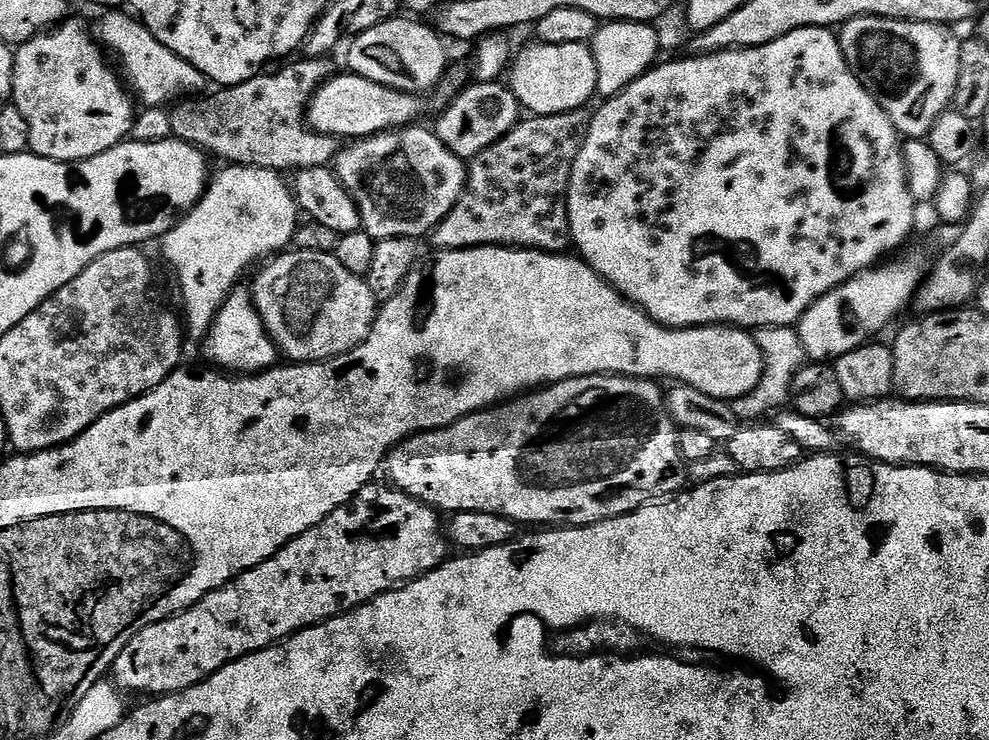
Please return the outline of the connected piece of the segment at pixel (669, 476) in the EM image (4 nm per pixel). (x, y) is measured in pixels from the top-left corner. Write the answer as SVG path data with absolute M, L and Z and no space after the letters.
M605 374L602 376L571 376L568 380L559 380L539 390L521 394L507 402L501 402L493 407L484 408L480 412L471 412L460 420L455 420L445 428L435 428L429 432L420 432L396 445L384 456L380 463L383 479L398 492L405 492L415 500L420 500L444 514L478 510L482 514L498 514L510 518L517 526L536 524L532 526L567 526L581 528L587 524L597 524L615 516L624 516L628 512L638 510L644 504L659 502L672 498L685 487L684 468L686 462L678 450L676 438L677 427L668 415L666 396L655 379L637 378L634 376L617 376Z

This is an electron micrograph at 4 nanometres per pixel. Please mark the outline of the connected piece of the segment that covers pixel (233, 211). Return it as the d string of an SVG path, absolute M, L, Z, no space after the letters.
M260 170L255 176L256 180L236 180L233 184L209 183L206 189L208 213L205 216L185 215L162 237L164 256L168 259L169 266L176 271L181 298L188 303L186 332L191 339L193 336L196 342L203 341L208 335L218 310L222 310L232 289L241 283L240 275L255 260L263 261L269 254L285 251L291 245L288 243L296 236L296 216L298 217L296 197L292 195L285 177L274 170Z

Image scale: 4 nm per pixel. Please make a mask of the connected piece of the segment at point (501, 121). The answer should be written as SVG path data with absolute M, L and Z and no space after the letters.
M500 82L469 83L439 113L434 131L442 146L459 160L471 162L482 150L494 146L515 124L522 119L522 109L511 87Z

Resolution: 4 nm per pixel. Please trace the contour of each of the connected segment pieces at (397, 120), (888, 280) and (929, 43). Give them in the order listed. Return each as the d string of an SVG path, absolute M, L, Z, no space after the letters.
M340 74L333 75L331 80L325 80L321 84L318 91L312 96L312 100L309 101L308 107L306 109L306 124L311 131L321 132L323 136L335 136L337 138L343 138L345 136L345 141L355 142L358 140L363 140L365 136L377 136L379 132L394 132L397 128L407 128L409 126L415 125L420 122L420 119L424 116L424 100L425 97L420 94L413 94L411 92L398 92L393 88L387 88L382 86L378 82L370 82L370 78L362 78L361 76L355 74L347 74L348 76L340 76Z
M896 260L881 263L879 266L870 268L866 272L859 272L852 276L844 284L839 284L834 290L830 290L814 306L806 310L802 321L802 343L805 357L812 362L832 362L836 357L846 354L855 348L861 348L869 343L907 304L913 303L916 289L922 283L922 271L916 260Z
M859 16L848 20L838 28L840 49L850 70L862 82L862 86L876 99L878 106L886 110L890 122L901 137L923 140L938 122L938 118L953 107L958 86L958 62L961 37L956 37L951 27L943 24L887 20L877 16Z

